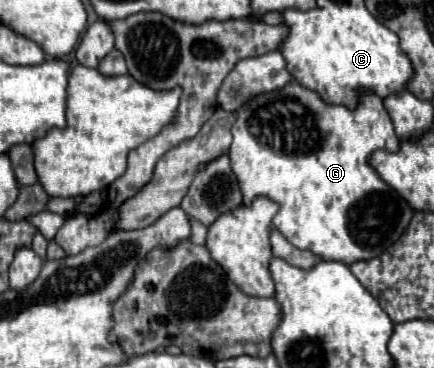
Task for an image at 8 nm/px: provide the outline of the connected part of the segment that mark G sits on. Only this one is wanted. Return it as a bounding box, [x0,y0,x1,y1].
[228,80,414,266]

